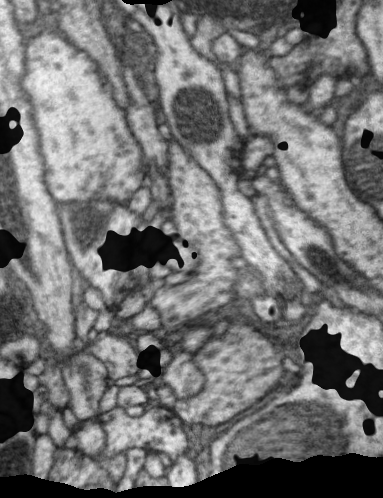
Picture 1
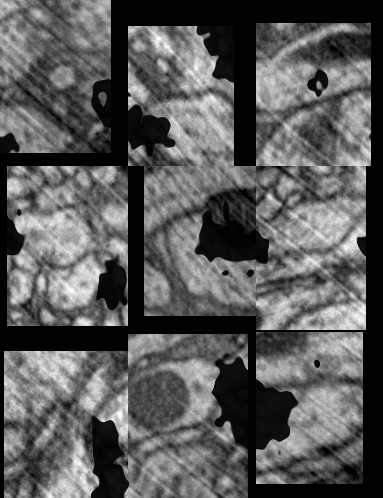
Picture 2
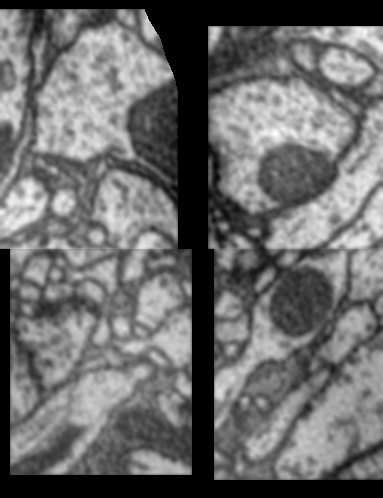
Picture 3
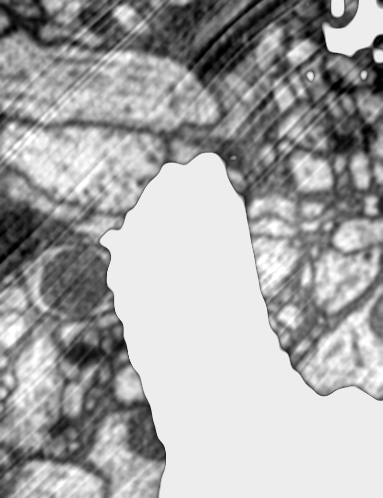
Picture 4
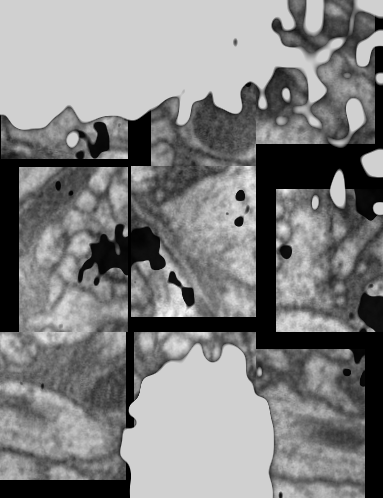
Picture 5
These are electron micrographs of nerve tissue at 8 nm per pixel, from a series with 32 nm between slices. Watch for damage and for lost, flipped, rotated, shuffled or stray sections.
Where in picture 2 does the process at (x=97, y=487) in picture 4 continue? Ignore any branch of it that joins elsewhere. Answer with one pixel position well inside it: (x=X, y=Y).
(x=204, y=137)

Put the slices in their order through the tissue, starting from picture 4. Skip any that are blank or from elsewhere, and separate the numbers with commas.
4, 5, 3, 2, 1

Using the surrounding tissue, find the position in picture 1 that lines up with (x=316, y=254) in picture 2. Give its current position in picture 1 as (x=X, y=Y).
(x=226, y=200)

